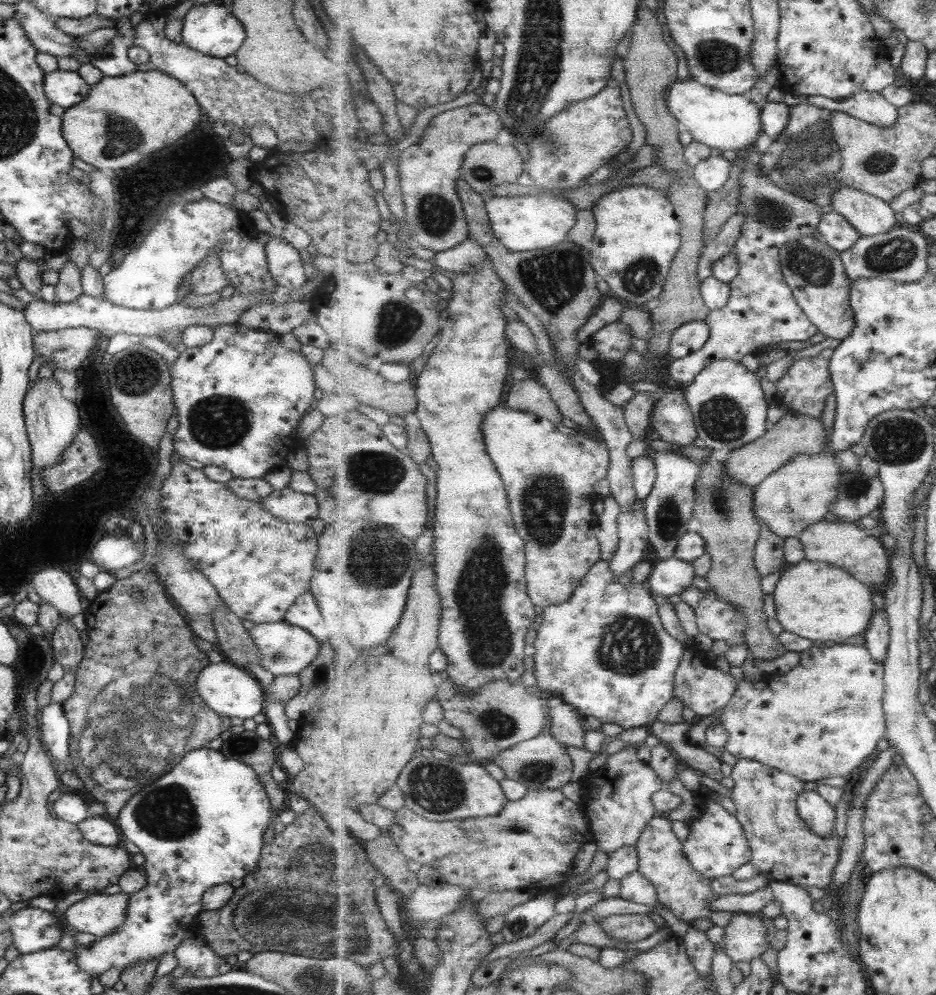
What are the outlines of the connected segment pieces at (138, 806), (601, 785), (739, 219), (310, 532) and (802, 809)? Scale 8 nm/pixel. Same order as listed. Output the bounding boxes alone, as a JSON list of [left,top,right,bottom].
[[74,748,274,978],[580,746,666,855],[699,211,746,281],[155,459,320,624],[798,790,837,836]]

